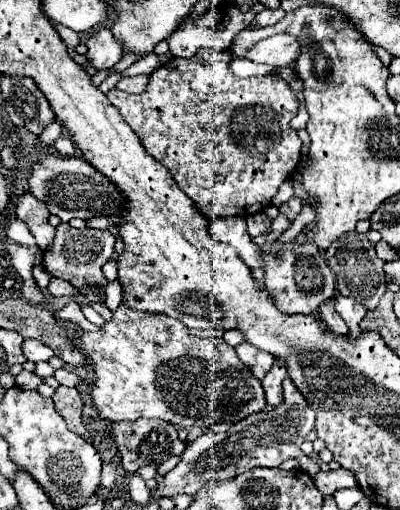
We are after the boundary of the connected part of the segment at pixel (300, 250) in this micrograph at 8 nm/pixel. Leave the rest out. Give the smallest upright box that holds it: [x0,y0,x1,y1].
[260,205,336,315]

